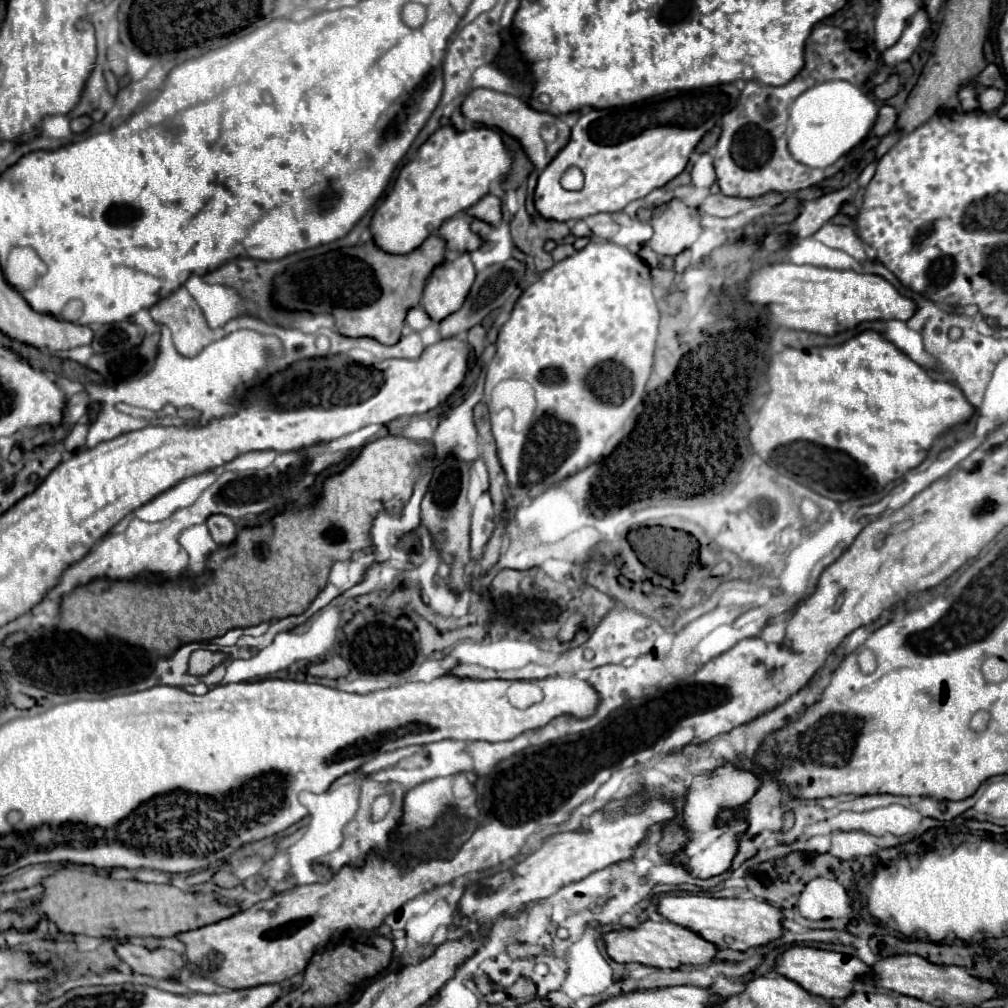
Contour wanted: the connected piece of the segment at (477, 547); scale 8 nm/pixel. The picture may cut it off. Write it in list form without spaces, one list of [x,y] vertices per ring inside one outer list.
[[[483,491],[471,515],[471,553],[475,555],[475,559],[481,557],[481,549],[495,529],[495,515],[497,507],[493,505],[489,491]]]

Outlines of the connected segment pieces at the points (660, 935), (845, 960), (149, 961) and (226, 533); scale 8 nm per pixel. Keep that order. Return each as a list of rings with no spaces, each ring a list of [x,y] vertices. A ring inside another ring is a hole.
[[[643,921],[637,927],[625,927],[625,929],[617,929],[617,931],[607,931],[601,935],[603,945],[607,949],[607,955],[617,961],[617,963],[641,963],[641,965],[649,965],[649,967],[657,967],[657,969],[675,969],[681,963],[689,963],[689,965],[701,965],[701,963],[709,963],[715,957],[715,945],[701,939],[699,935],[695,935],[693,931],[679,927],[675,923],[669,921]]]
[[[793,945],[777,957],[775,971],[779,975],[799,983],[811,995],[819,995],[825,999],[845,999],[853,991],[853,983],[857,981],[857,977],[863,973],[869,973],[869,965],[865,965],[857,957],[847,957],[837,951],[823,951],[823,949],[815,949],[815,947]]]
[[[119,943],[115,947],[115,953],[135,971],[141,975],[151,975],[155,979],[165,979],[169,975],[175,975],[183,969],[185,959],[169,949],[157,949],[155,953],[149,953],[145,945],[135,943]]]
[[[209,515],[205,525],[207,525],[211,537],[215,539],[215,543],[219,543],[219,545],[233,543],[233,539],[237,535],[237,527],[227,515]]]

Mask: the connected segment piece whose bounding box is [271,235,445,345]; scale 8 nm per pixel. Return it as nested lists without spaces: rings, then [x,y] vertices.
[[[439,235],[427,237],[419,249],[405,255],[391,255],[369,239],[367,243],[341,247],[289,265],[273,279],[271,303],[279,311],[307,311],[333,315],[335,329],[343,337],[371,337],[393,345],[401,337],[405,311],[421,301],[421,289],[433,267],[445,259],[445,241]]]

